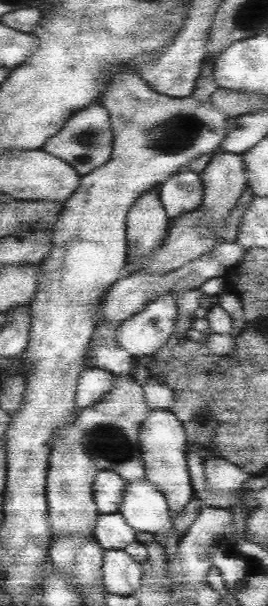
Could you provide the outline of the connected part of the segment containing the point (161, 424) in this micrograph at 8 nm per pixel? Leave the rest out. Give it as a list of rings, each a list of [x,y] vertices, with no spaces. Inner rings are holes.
[[[151,410],[149,416],[141,420],[139,444],[143,448],[141,456],[145,462],[147,480],[155,484],[163,492],[163,496],[167,496],[167,508],[171,508],[171,528],[173,528],[173,520],[183,512],[185,504],[195,500],[195,492],[187,468],[187,438],[183,424],[169,410]]]

